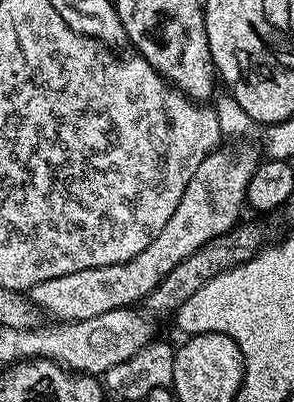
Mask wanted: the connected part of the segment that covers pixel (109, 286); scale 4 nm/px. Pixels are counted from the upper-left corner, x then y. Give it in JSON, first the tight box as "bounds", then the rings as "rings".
{"bounds":[28,151,260,321],"rings":[[[213,151],[204,159],[200,169],[196,169],[184,197],[180,197],[180,205],[176,205],[176,213],[172,213],[172,221],[160,229],[144,253],[136,253],[136,257],[116,265],[80,269],[80,273],[64,273],[64,277],[40,281],[28,292],[30,302],[39,312],[55,315],[54,319],[58,321],[97,317],[102,313],[112,313],[112,309],[133,308],[141,304],[154,292],[156,285],[160,285],[160,281],[164,281],[180,261],[184,261],[184,257],[192,257],[192,253],[208,241],[239,226],[248,181],[252,181],[252,173],[259,162],[260,155],[254,151]]]}

